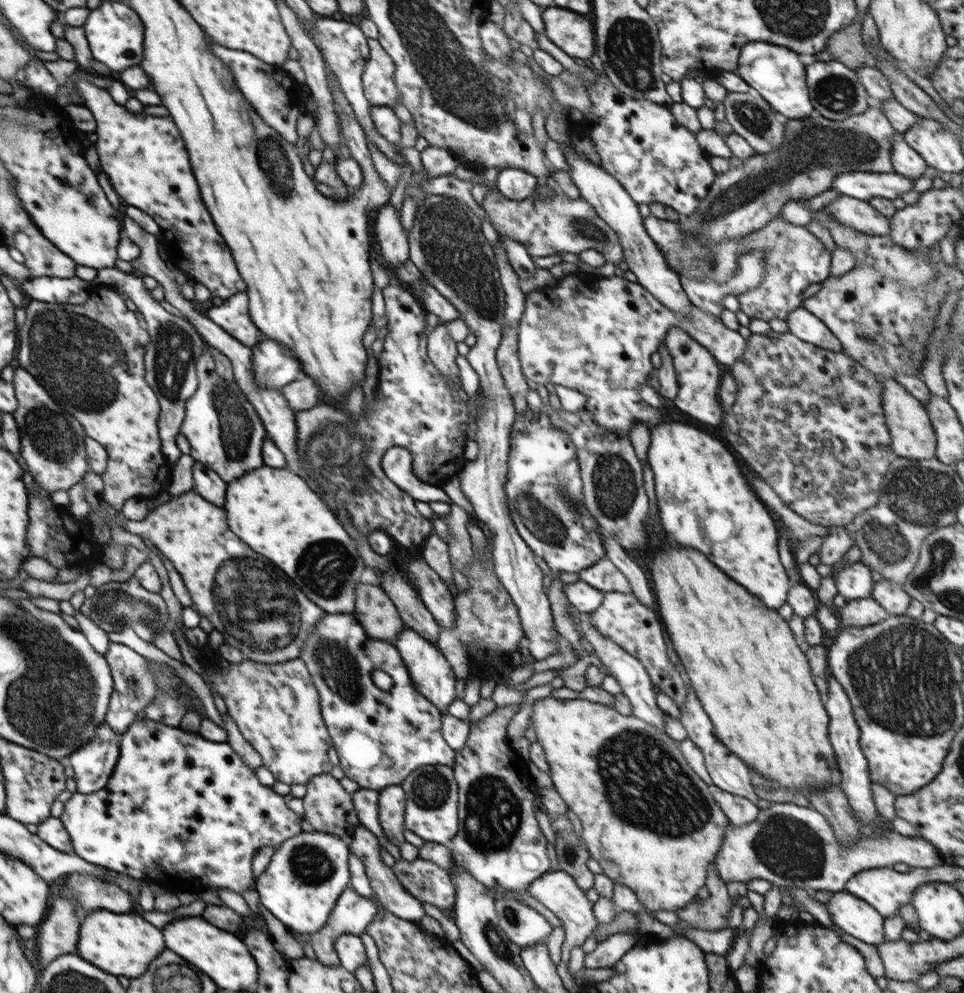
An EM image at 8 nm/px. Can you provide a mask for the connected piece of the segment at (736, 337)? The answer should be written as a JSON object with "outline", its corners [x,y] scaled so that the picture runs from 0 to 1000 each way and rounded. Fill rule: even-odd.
{"outline":[[[591,275],[579,281],[574,289],[564,289],[571,292],[564,301],[560,291],[547,296],[545,311],[538,323],[537,356],[541,377],[556,388],[570,385],[607,397],[610,403],[606,413],[614,419],[614,423],[646,440],[652,439],[654,432],[660,426],[668,426],[672,433],[687,426],[683,411],[670,407],[662,395],[667,388],[672,388],[673,378],[680,374],[675,359],[682,354],[685,344],[690,344],[695,329],[703,327],[711,332],[720,343],[734,351],[745,366],[759,368],[772,358],[774,351],[774,342],[766,333],[754,330],[747,319],[743,320],[719,308],[717,316],[706,320],[683,304],[665,286],[654,284],[647,279],[611,279]]]}

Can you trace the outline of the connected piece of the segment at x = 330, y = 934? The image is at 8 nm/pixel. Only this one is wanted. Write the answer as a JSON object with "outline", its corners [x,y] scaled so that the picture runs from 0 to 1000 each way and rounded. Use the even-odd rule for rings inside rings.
{"outline":[[[361,892],[346,911],[340,928],[330,939],[323,941],[328,967],[337,973],[353,974],[348,947],[355,941],[373,942],[379,939],[392,917],[386,906],[373,902],[365,892]]]}

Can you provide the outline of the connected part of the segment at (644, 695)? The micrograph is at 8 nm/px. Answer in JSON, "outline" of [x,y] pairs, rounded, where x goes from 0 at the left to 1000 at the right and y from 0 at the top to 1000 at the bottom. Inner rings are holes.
{"outline":[[[604,617],[602,620],[602,631],[609,645],[616,652],[616,663],[624,669],[631,676],[631,679],[637,681],[641,685],[645,697],[649,700],[649,703],[654,705],[656,709],[656,720],[676,731],[679,731],[685,736],[690,735],[690,718],[687,716],[680,708],[682,699],[678,698],[677,687],[674,680],[668,673],[668,670],[655,659],[651,659],[646,653],[640,651],[638,647],[635,647],[632,642],[629,642],[620,636],[619,632],[616,632],[612,627],[612,617]]]}

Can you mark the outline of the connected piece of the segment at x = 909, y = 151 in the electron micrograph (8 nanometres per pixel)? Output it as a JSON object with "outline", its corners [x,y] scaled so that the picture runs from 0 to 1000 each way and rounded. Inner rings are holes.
{"outline":[[[927,134],[926,140],[924,164],[927,171],[949,183],[959,176],[962,167],[961,162],[939,143],[935,134]]]}

